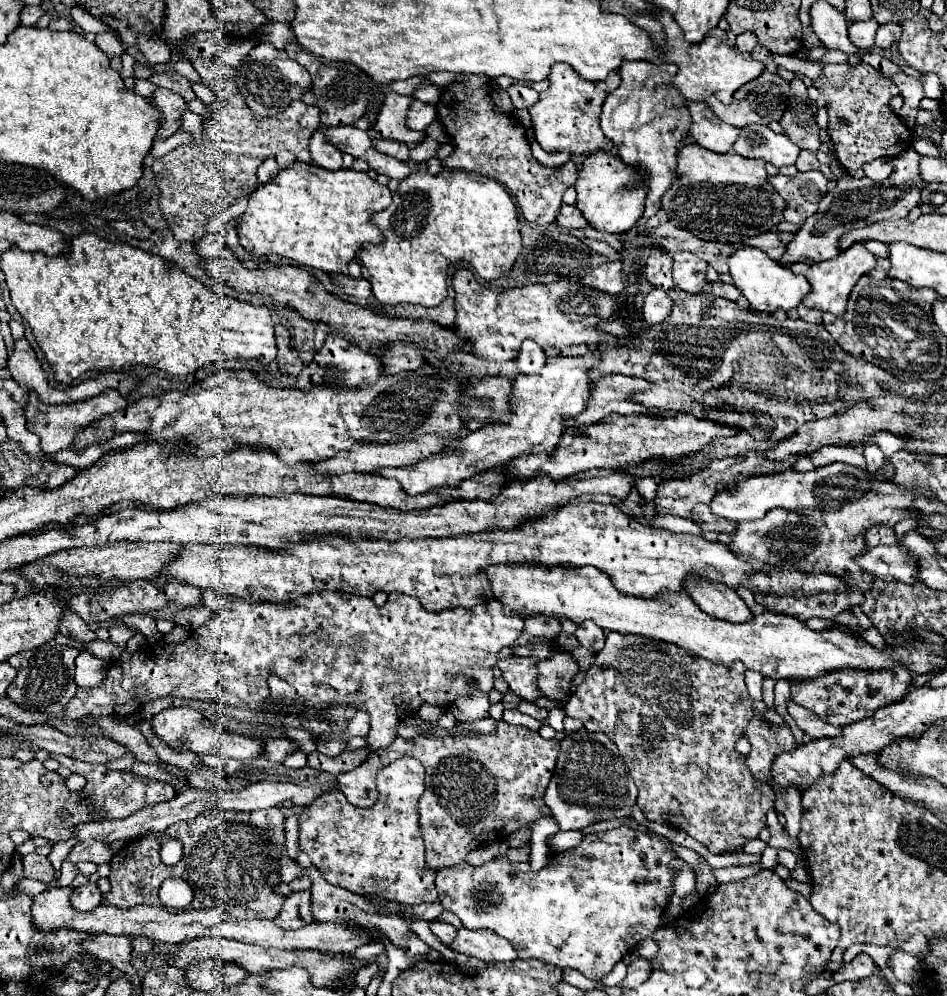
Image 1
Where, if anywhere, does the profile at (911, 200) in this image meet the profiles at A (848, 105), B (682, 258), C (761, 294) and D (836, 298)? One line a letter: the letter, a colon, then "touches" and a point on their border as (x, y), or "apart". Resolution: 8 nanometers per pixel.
A: touches (853, 176)
B: apart
C: touches (780, 265)
D: touches (827, 259)

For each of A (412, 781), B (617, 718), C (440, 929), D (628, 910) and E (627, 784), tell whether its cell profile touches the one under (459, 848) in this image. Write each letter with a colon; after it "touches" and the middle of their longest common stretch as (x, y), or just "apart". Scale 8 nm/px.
A: touches (418, 800)
B: apart
C: apart
D: touches (450, 865)
E: touches (549, 782)

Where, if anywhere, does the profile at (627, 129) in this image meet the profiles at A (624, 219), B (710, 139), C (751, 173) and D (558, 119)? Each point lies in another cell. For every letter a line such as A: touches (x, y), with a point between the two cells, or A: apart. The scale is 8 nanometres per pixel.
A: touches (643, 177)
B: touches (689, 115)
C: touches (674, 174)
D: touches (601, 128)

